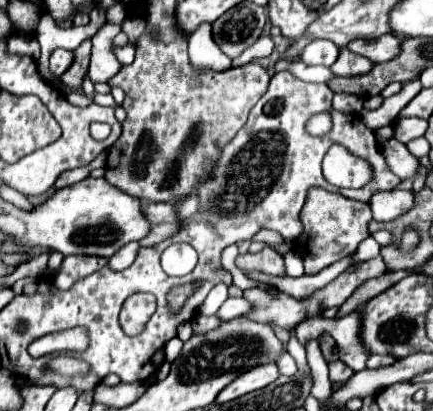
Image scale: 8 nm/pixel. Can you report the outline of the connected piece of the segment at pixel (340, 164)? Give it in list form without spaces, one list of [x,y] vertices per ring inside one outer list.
[[[333,145],[323,157],[323,175],[335,187],[361,189],[373,179],[373,169],[363,157],[349,153],[343,145]]]

